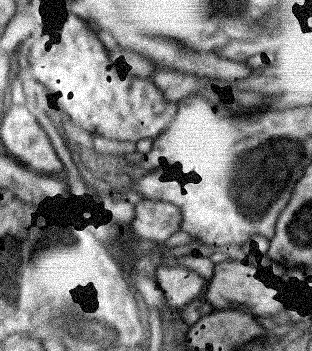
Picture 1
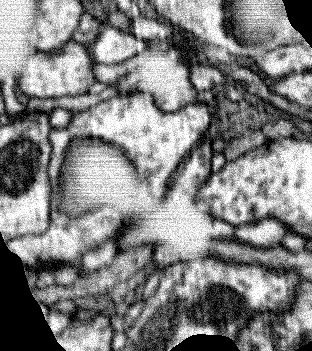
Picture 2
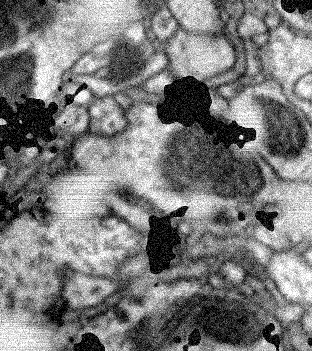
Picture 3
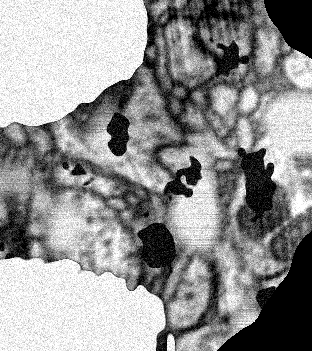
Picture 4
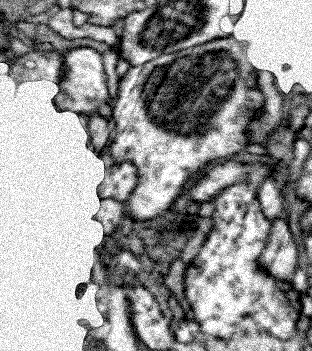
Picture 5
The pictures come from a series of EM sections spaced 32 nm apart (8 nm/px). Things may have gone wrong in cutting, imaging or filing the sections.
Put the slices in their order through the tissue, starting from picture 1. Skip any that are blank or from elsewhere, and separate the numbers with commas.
1, 2, 4, 5, 3

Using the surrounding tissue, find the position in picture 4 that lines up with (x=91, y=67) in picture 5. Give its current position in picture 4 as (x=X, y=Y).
(x=174, y=43)

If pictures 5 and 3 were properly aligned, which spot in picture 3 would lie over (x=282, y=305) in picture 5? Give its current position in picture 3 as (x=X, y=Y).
(x=42, y=305)

